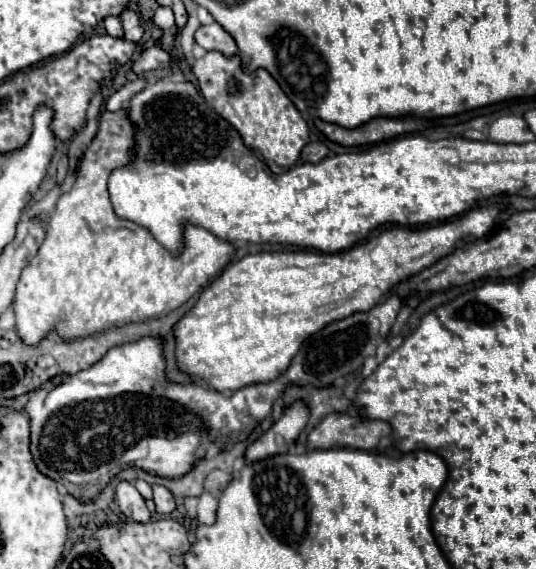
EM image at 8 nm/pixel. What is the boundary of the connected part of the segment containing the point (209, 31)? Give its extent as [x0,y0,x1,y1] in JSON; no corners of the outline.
[196,23,238,57]

